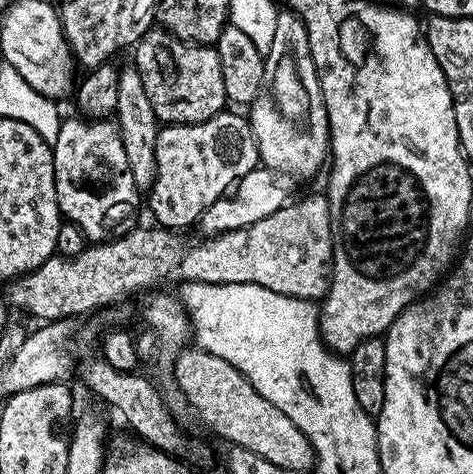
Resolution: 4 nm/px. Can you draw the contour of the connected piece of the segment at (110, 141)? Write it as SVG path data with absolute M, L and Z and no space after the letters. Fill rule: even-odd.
M76 118L62 122L59 137L51 144L57 204L62 216L81 229L86 240L107 243L138 226L137 206L142 206L143 195L131 177L116 122Z

